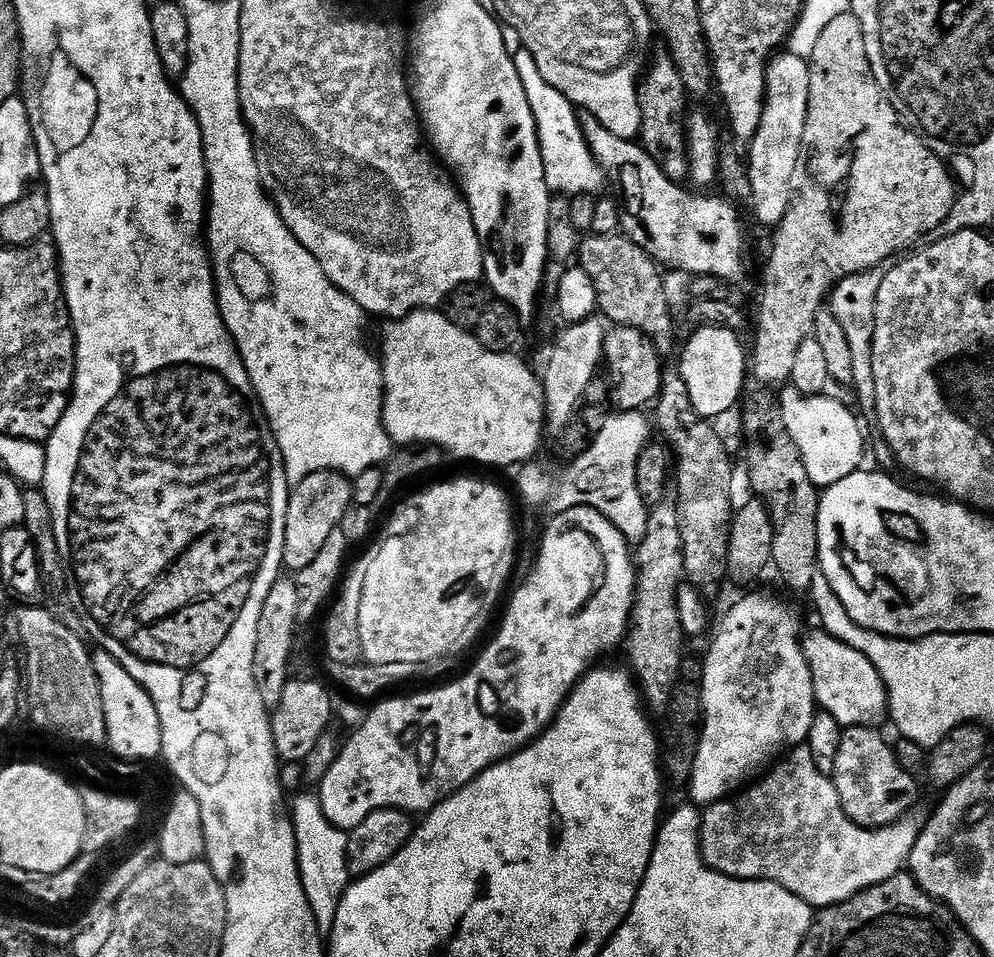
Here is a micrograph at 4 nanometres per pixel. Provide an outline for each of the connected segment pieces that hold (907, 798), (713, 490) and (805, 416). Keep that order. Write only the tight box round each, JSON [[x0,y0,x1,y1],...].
[[832,726,918,828],[655,371,734,598],[778,386,864,490]]

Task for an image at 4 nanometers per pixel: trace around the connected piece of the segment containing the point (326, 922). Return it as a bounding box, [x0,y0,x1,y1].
[290,794,350,933]

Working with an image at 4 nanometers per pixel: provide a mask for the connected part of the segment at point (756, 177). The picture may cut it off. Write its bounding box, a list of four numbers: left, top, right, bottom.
[750,50,810,230]

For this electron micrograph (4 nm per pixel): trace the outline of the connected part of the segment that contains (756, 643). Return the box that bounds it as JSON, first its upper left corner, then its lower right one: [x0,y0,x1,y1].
[690,596,818,806]

